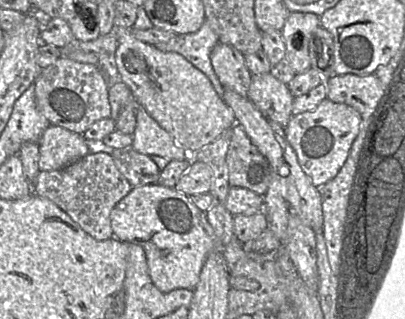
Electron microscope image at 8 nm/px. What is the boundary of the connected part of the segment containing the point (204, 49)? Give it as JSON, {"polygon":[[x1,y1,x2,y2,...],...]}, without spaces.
{"polygon":[[208,21,194,33,177,34,173,39,154,45,163,52,176,52,186,58,212,82,215,90,223,98,224,87,214,72,211,51,218,43,218,35]]}

